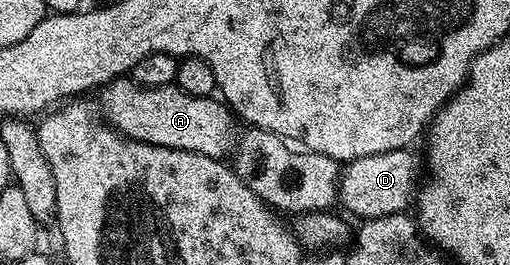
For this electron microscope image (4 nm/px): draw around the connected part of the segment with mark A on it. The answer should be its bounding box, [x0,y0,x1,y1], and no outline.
[97,78,237,158]

